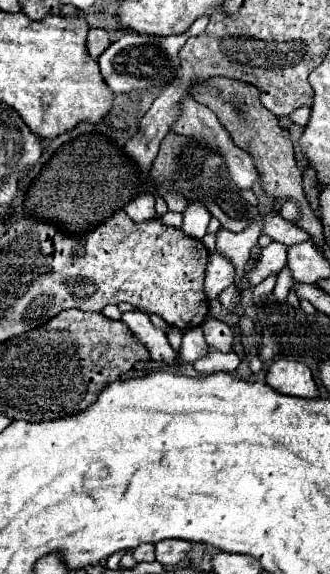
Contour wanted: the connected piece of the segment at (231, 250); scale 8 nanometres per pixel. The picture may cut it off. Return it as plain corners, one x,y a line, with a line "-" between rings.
259,215
245,231
241,233
229,233
227,229
219,229
217,231
217,253
225,255
231,259
231,263
237,269
237,281
239,283
241,275
243,275
243,265
249,259
251,249
257,245
257,239
261,235
261,225
263,225
263,215

